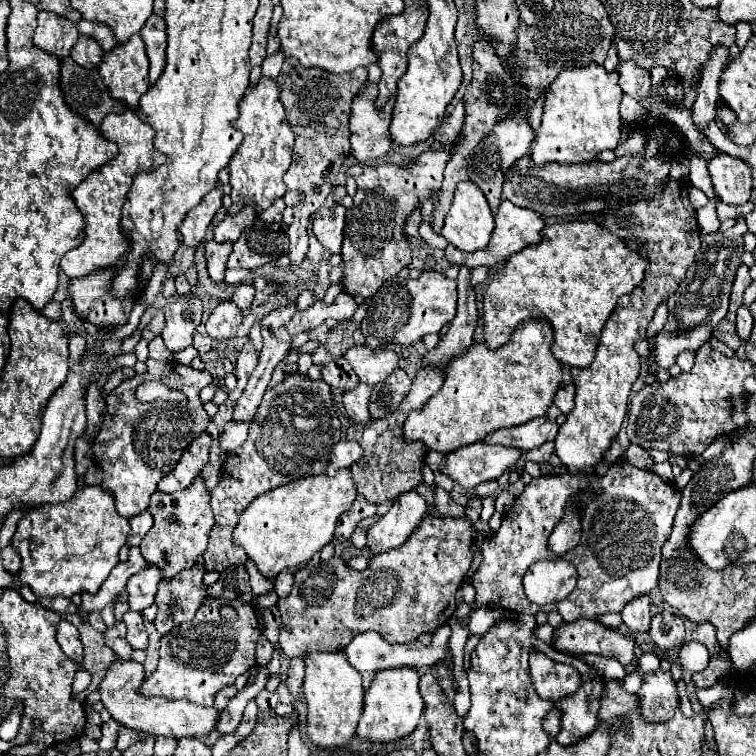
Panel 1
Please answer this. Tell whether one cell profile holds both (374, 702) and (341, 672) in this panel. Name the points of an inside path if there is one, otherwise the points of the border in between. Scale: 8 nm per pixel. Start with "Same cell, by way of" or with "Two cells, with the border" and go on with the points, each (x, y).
Two cells, with the border (356, 735), (357, 725), (359, 724), (359, 719), (361, 719), (361, 715), (363, 714), (364, 696), (366, 691)

